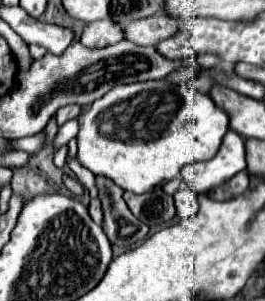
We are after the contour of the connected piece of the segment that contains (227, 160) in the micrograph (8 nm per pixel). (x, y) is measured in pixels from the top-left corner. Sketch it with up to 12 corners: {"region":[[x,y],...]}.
{"region":[[228,131],[214,159],[190,163],[184,181],[208,193],[246,169],[246,141]]}

